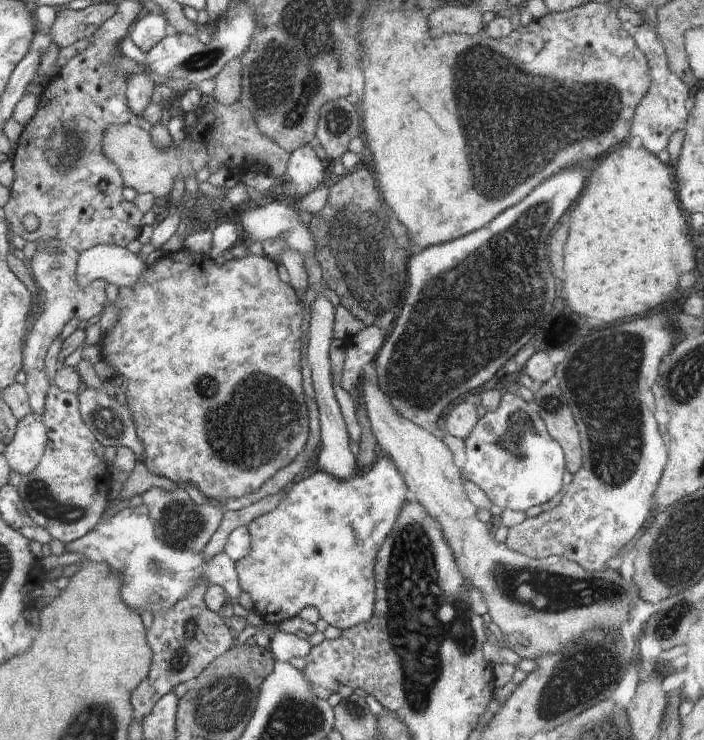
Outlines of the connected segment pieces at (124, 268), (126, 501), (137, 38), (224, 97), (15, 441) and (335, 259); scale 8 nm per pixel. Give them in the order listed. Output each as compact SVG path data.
M98 245L80 254L77 262L76 284L88 286L94 280L106 280L119 288L130 288L140 278L145 263L128 248Z
M140 461L135 465L134 470L128 473L128 480L124 483L123 490L120 494L121 501L113 507L107 508L102 516L114 516L118 512L130 506L131 500L144 494L151 488L158 487L166 492L175 491L180 485L172 482L165 476L151 474L148 467Z
M148 12L138 20L129 32L130 40L144 53L148 53L162 38L171 33L171 27L164 14Z
M239 58L230 60L214 79L214 99L220 104L230 105L239 101L242 88L243 65Z
M31 412L17 422L14 438L6 445L4 456L9 467L18 474L30 474L38 466L47 441L46 427L42 426L43 416Z
M360 166L351 173L346 173L335 178L329 187L329 194L325 206L319 212L312 215L312 219L307 225L310 234L312 234L312 238L314 238L314 260L316 260L318 266L321 268L322 278L325 284L330 290L334 290L338 298L340 298L340 305L347 308L354 315L354 318L358 318L365 327L375 326L389 335L395 320L398 319L398 315L401 313L407 296L407 290L409 289L409 276L406 262L410 260L410 232L406 232L406 228L402 228L402 224L398 224L398 220L394 220L394 212L390 212L390 208L386 208L386 204L382 204L372 174L366 168Z

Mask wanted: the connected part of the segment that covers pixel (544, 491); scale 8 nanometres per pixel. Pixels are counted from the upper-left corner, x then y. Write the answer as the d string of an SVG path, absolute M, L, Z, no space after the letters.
M503 392L499 407L494 411L487 411L484 417L479 418L473 432L464 439L467 459L462 468L463 478L480 486L491 502L502 510L509 508L524 512L532 506L552 500L563 490L565 454L560 444L550 436L537 409L534 401L527 402L520 396Z

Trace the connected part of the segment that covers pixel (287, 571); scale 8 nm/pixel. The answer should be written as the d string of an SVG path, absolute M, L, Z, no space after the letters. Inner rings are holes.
M383 453L379 454L380 460L372 465L372 468L368 470L369 473L362 474L362 476L356 476L356 478L351 477L350 479L339 479L327 472L318 471L313 473L312 476L308 476L308 478L294 483L292 490L285 494L278 508L255 518L247 526L251 540L250 552L248 556L234 562L240 588L250 596L254 608L253 610L262 617L264 623L279 624L281 620L285 621L286 619L292 618L292 616L297 616L301 610L308 608L308 606L314 606L320 613L320 618L323 618L330 626L336 626L336 628L340 628L340 630L350 628L351 626L371 619L374 612L375 601L375 576L373 570L378 551L386 536L390 534L401 506L406 501L412 501L415 498L403 481L402 475L398 472L392 459Z

